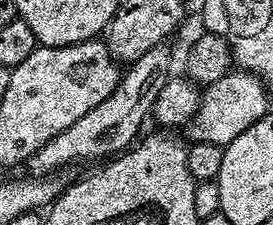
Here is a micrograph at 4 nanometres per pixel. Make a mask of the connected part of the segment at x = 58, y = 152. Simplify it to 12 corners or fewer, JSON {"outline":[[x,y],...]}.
{"outline":[[168,46],[29,159],[33,175],[133,146],[171,78]]}

